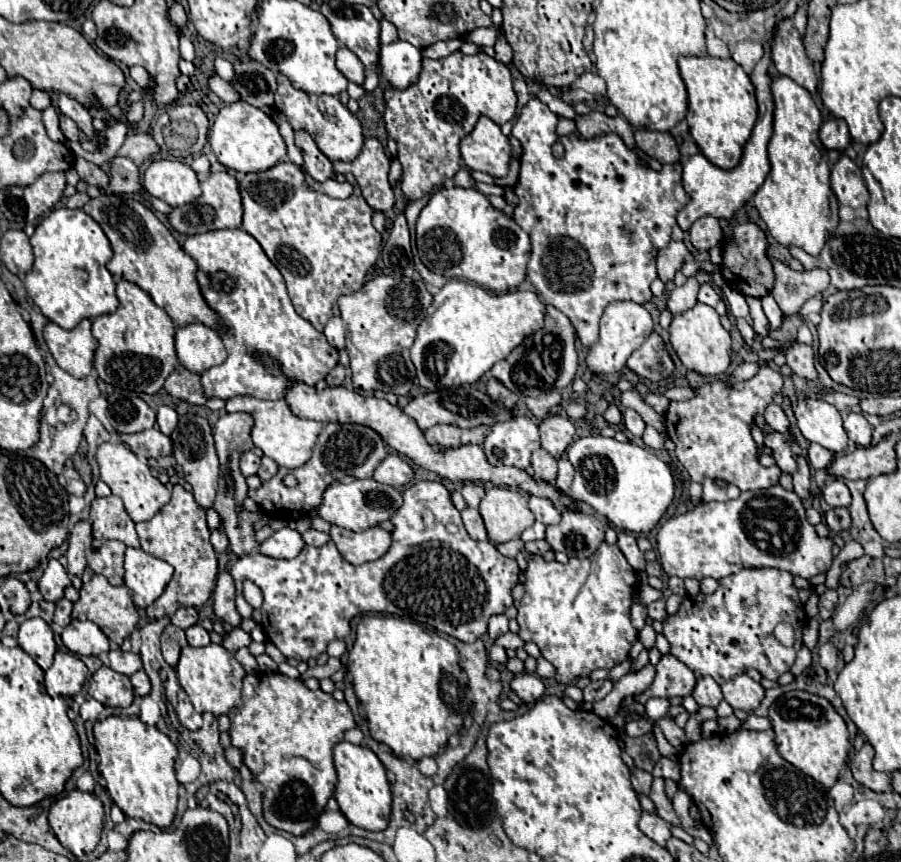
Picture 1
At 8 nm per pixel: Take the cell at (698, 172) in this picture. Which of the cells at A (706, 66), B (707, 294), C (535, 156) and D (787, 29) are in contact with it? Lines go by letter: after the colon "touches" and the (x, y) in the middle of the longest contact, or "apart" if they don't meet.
A: touches (749, 136)
B: apart
C: touches (684, 190)
D: touches (771, 59)

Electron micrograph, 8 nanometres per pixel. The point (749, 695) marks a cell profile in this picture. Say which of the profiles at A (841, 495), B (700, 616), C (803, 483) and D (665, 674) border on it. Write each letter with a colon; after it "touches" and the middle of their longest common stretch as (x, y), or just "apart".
A: apart
B: touches (733, 677)
C: apart
D: apart

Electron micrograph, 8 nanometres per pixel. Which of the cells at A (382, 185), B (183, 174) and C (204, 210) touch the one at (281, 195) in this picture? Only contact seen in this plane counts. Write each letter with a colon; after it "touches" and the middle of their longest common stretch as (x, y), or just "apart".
A: touches (367, 202)
B: apart
C: touches (241, 199)

